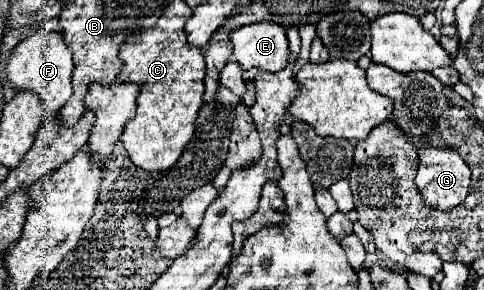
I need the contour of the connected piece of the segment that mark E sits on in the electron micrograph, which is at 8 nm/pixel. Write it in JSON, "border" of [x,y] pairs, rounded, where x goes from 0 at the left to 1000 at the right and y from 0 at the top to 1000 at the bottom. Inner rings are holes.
{"border":[[[517,79],[492,93],[475,114],[475,141],[483,155],[483,197],[500,238],[533,231],[537,245],[579,245],[595,217],[595,134],[591,93],[574,79]]]}

